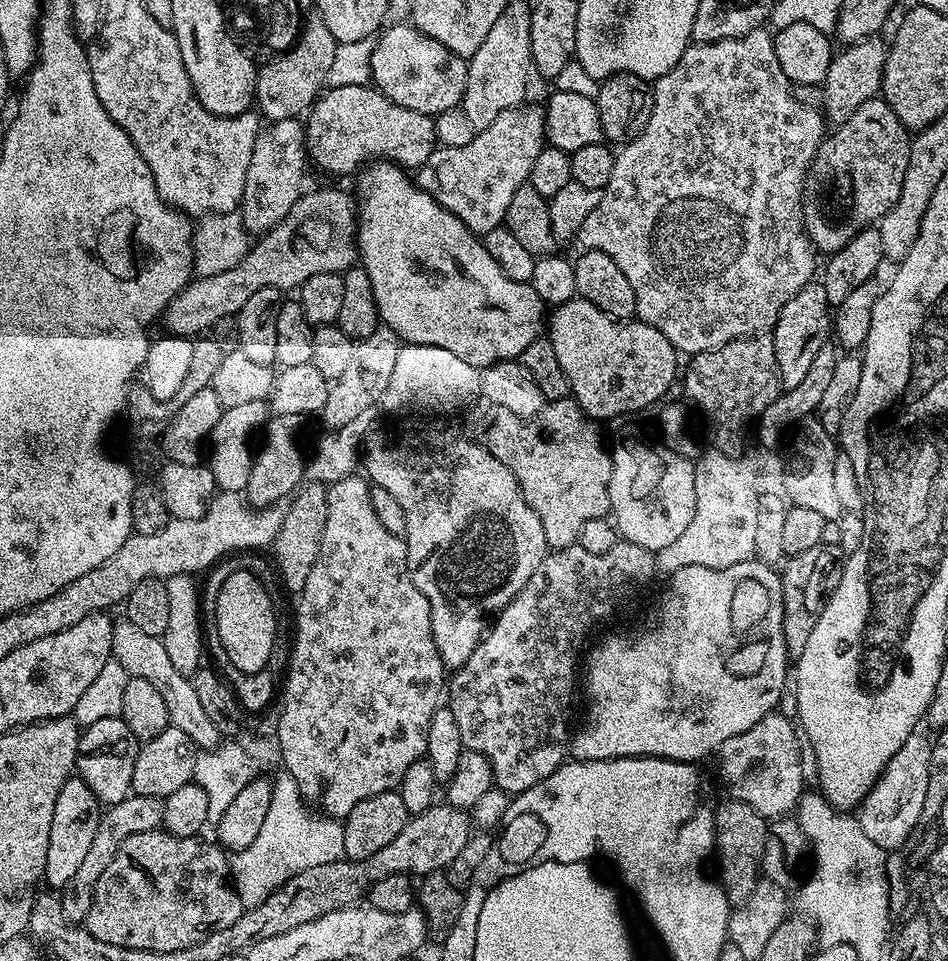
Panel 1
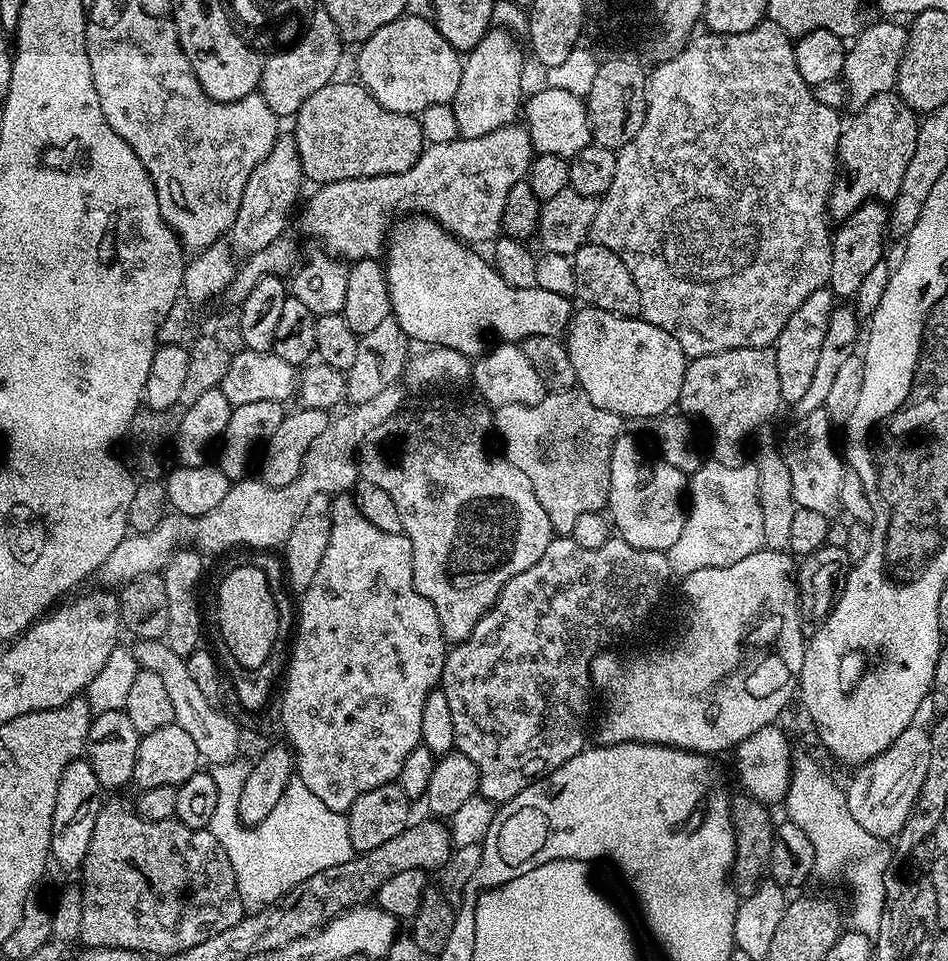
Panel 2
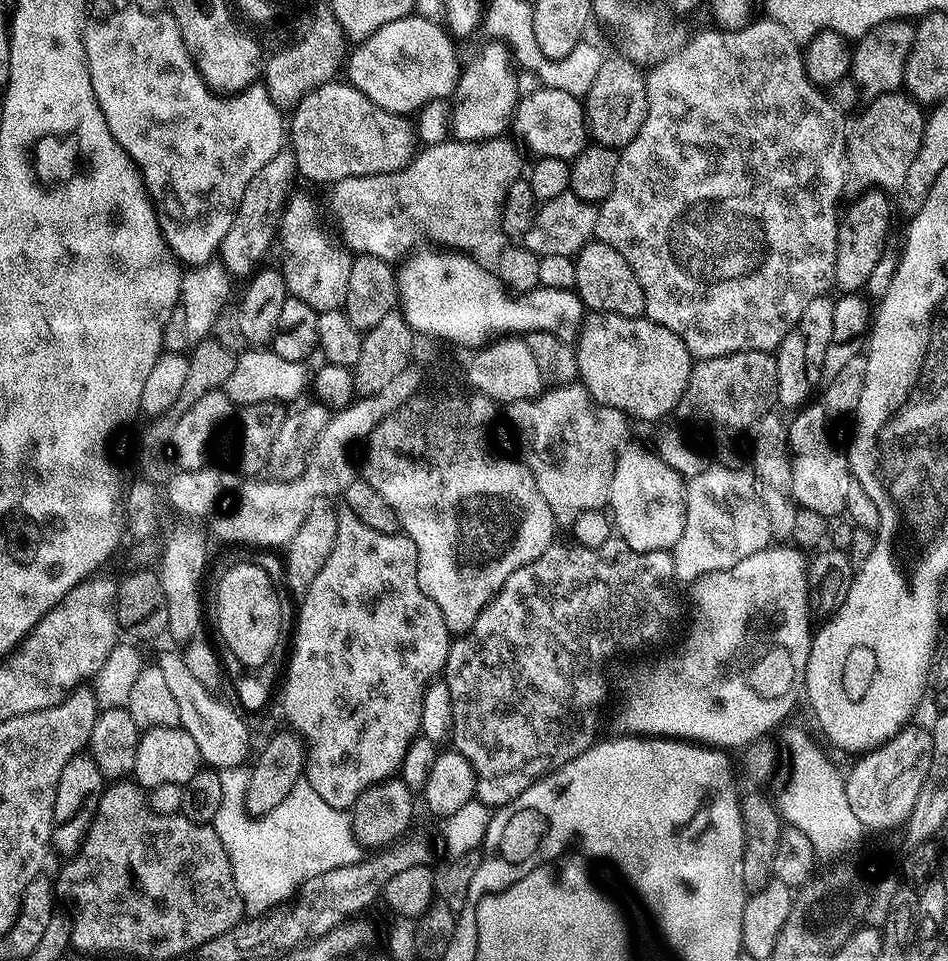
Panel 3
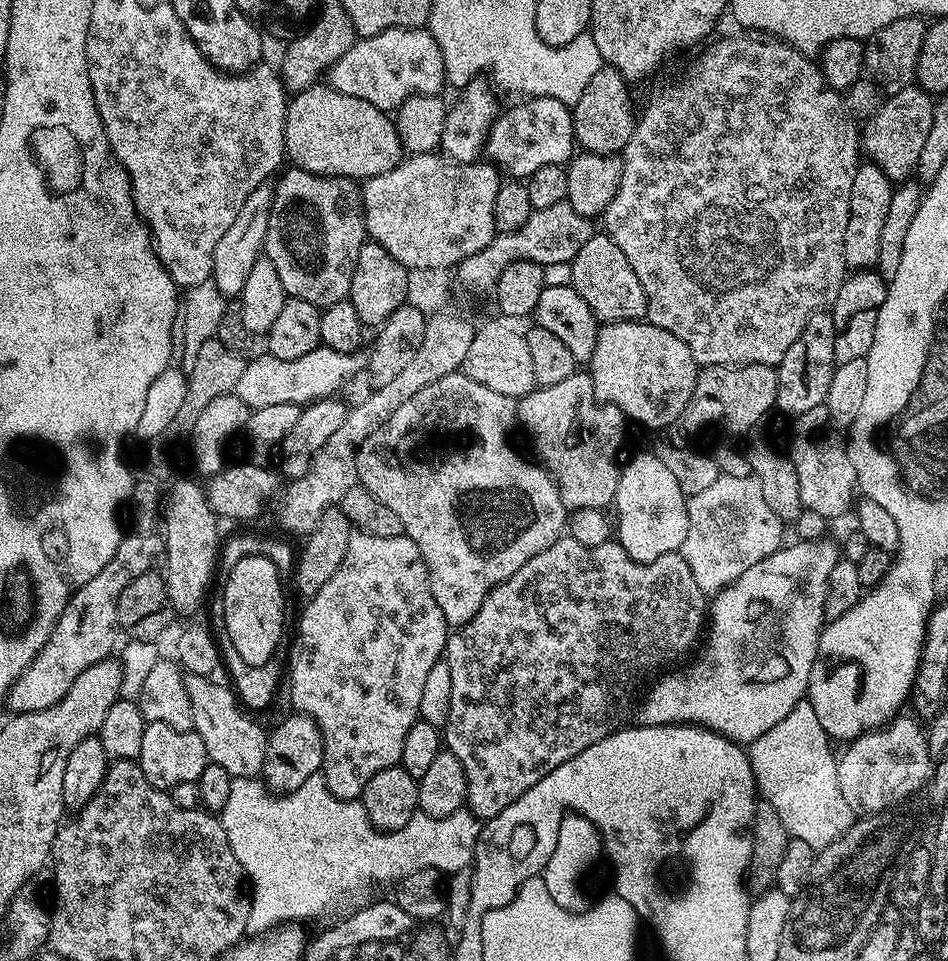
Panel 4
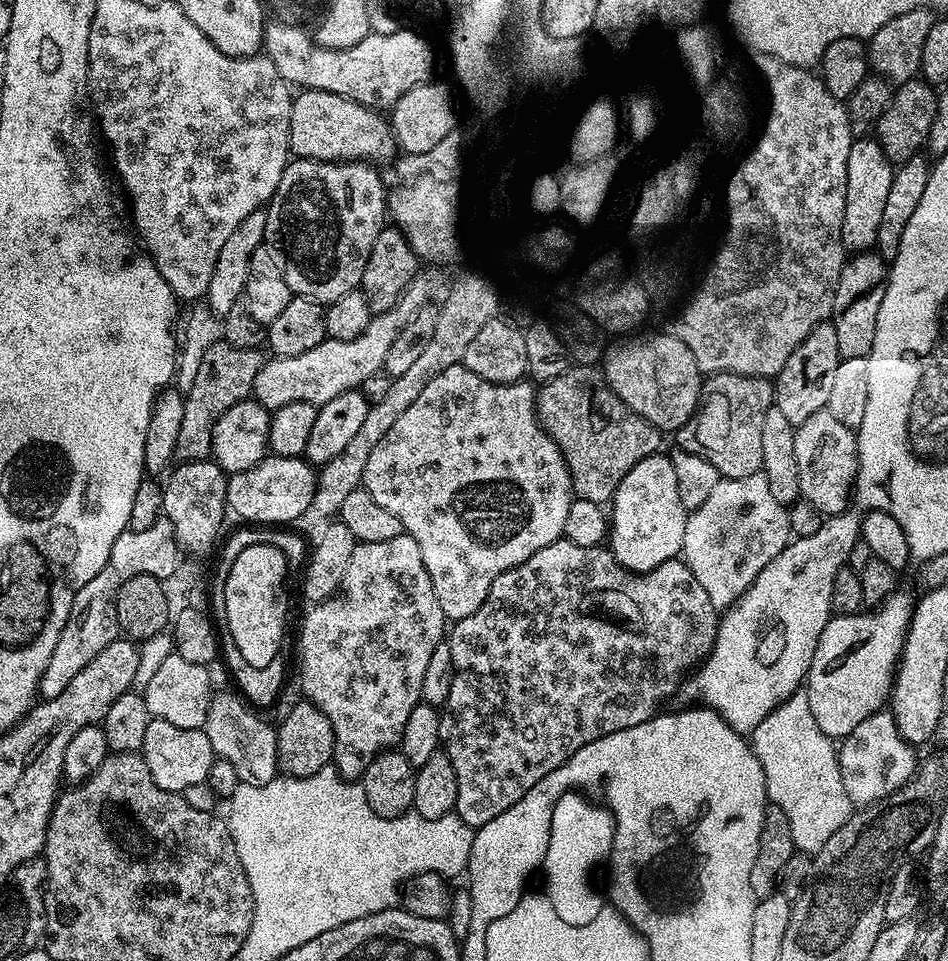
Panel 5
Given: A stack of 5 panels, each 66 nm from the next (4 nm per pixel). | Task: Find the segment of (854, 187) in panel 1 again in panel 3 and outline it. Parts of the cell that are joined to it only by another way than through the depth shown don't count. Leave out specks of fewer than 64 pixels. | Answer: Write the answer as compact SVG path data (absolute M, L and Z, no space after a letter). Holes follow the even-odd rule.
M901 90L869 99L856 118L856 121L851 121L848 129L848 162L851 175L853 172L864 186L873 186L889 194L895 193L904 187L910 162L914 162L918 146L922 146L925 109L907 91Z

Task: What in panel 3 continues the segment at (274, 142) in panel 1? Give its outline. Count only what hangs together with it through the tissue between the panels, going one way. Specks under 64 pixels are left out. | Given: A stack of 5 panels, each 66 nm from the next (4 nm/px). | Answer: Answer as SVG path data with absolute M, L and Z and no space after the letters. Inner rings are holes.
M281 152L274 159L258 170L246 186L246 191L239 203L234 220L230 224L226 237L220 243L218 260L233 278L249 277L258 266L256 262L267 252L271 242L275 241L280 214L284 204L291 195L292 182L297 177L294 155L290 152Z

